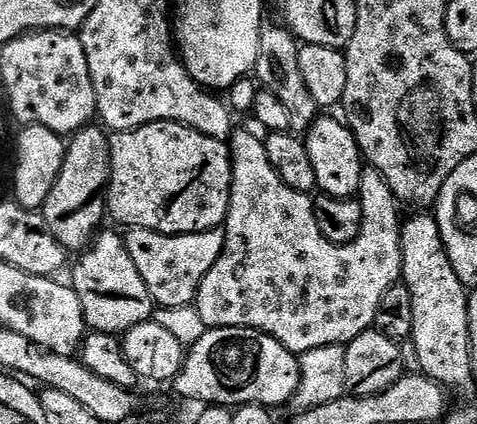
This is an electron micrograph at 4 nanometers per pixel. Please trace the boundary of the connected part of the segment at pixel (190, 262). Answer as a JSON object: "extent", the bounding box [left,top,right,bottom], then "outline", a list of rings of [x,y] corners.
{"extent":[125,227,225,308],"outline":[[[222,227],[211,228],[207,232],[190,232],[189,234],[161,234],[144,228],[127,228],[125,232],[129,258],[137,266],[137,274],[145,278],[149,294],[155,299],[159,308],[194,305],[195,295],[199,293],[201,282],[213,262],[221,258],[225,246],[225,231]]]}

